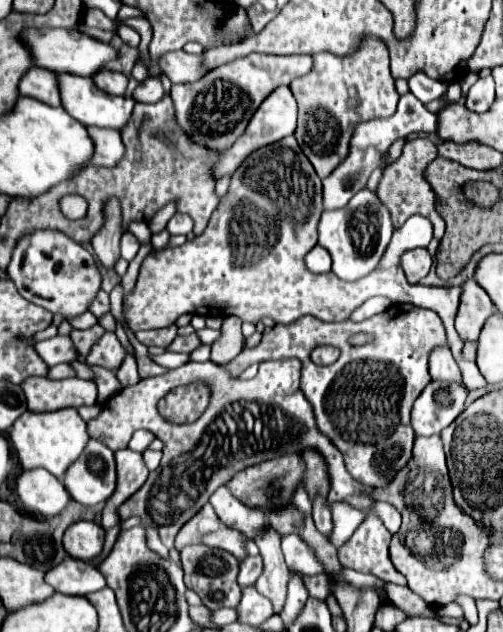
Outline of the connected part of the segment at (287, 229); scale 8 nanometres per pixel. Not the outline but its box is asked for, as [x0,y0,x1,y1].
[126,135,486,391]

